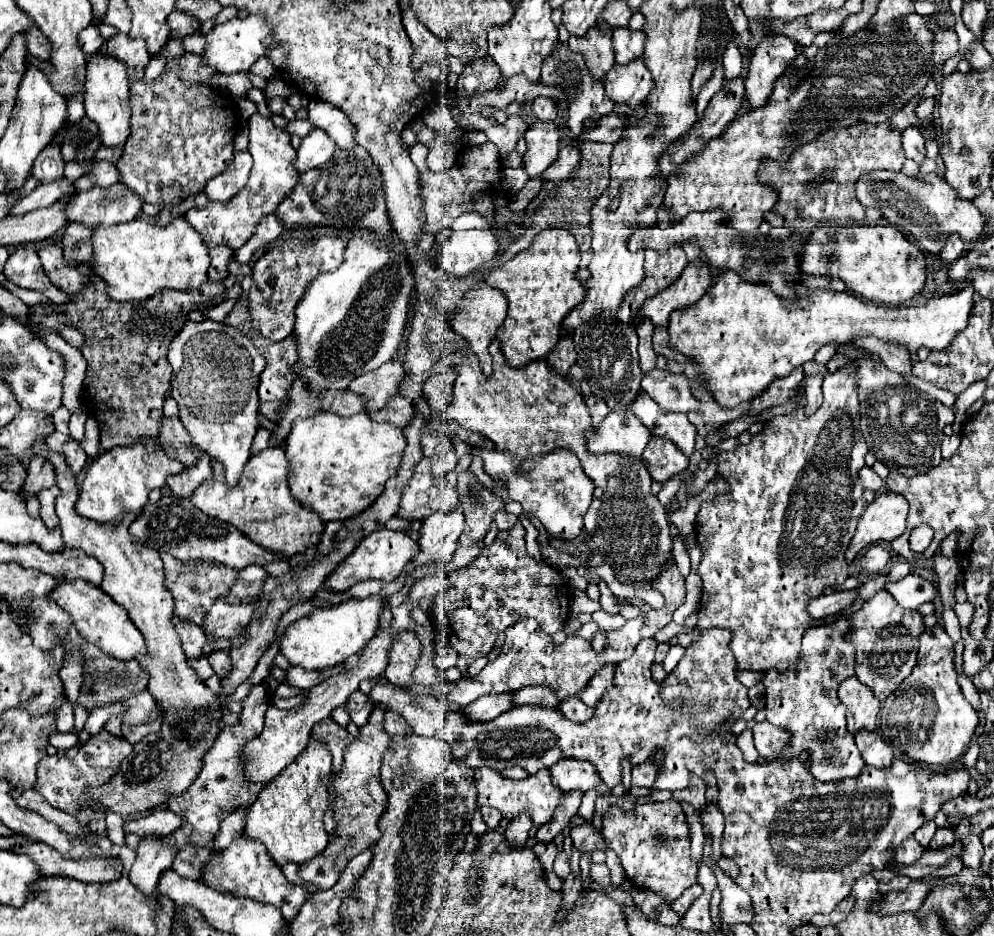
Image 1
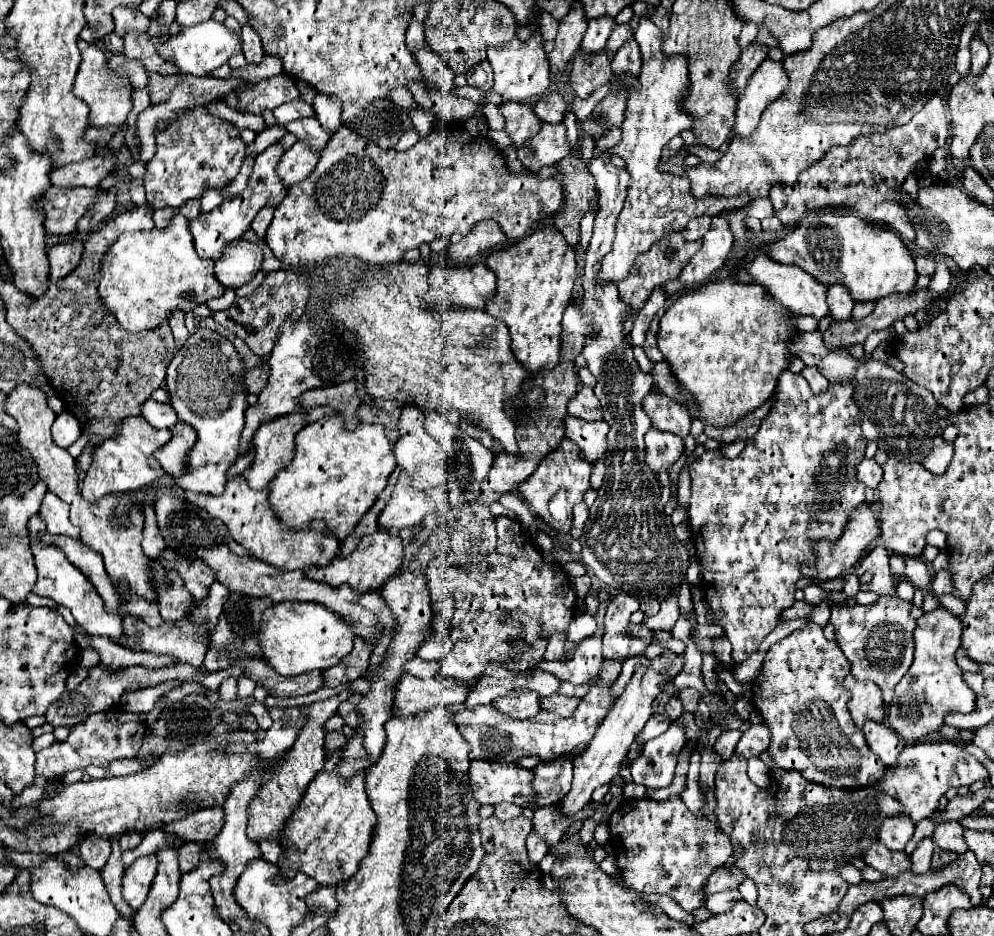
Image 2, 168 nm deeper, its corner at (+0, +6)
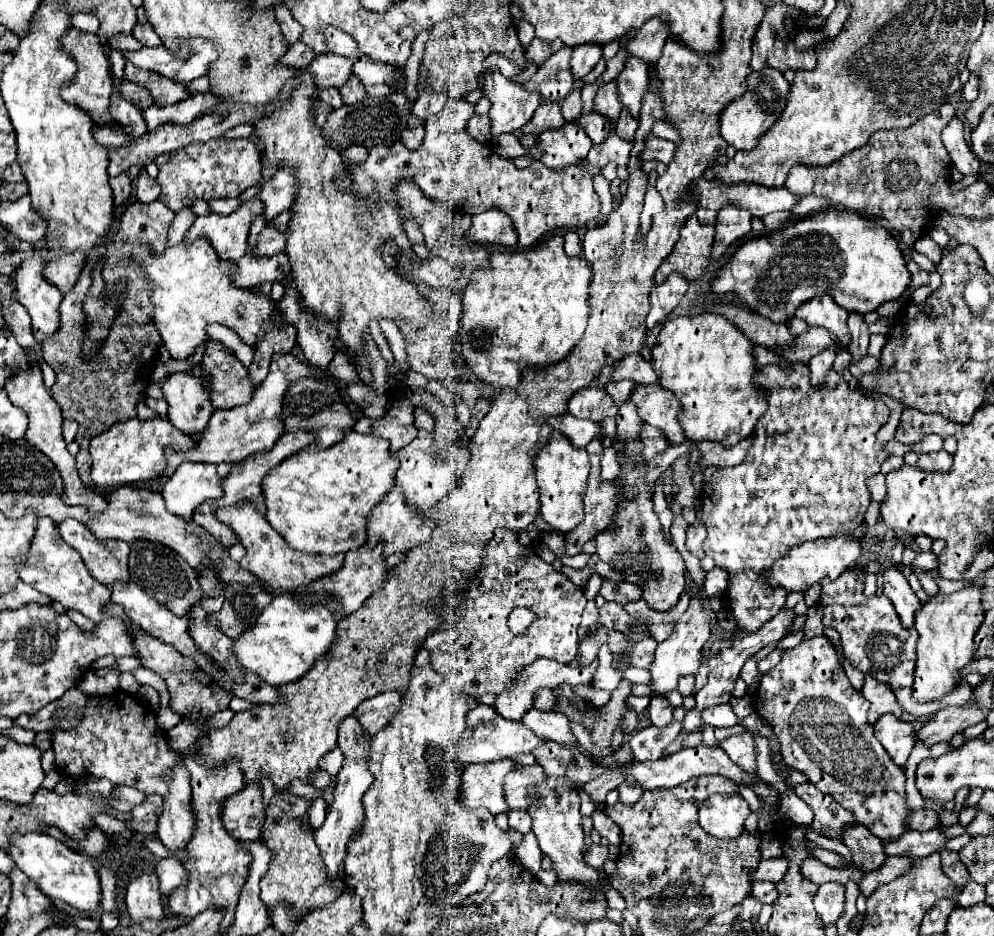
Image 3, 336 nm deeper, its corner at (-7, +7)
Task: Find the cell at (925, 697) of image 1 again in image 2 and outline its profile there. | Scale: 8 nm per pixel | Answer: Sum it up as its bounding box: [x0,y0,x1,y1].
[888,609,976,743]

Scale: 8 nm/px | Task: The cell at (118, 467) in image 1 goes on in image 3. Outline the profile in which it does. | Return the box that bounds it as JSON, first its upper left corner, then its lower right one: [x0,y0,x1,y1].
[89,416,195,488]

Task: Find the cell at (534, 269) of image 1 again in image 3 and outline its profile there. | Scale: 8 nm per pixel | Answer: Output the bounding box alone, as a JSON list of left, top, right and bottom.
[461,236,591,388]

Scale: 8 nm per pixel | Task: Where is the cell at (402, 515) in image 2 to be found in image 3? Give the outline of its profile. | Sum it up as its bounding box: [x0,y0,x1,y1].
[367,486,431,556]

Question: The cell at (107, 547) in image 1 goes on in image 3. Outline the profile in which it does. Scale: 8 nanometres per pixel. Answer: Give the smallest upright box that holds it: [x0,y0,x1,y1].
[5,360,107,514]

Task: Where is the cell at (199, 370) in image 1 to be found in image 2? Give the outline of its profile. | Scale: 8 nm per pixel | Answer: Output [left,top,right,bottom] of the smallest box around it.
[166,327,248,495]

